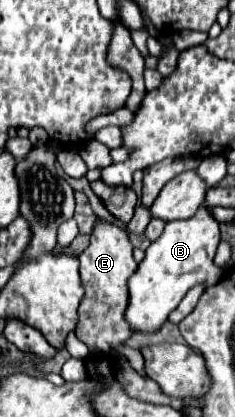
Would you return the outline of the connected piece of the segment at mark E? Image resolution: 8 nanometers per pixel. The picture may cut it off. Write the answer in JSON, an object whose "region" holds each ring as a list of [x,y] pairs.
{"region":[[[97,221],[89,247],[77,257],[81,281],[85,287],[85,299],[79,307],[77,337],[89,347],[91,353],[107,355],[113,345],[125,343],[133,333],[133,329],[125,321],[125,309],[129,303],[127,281],[137,271],[137,263],[133,259],[131,249],[133,247],[125,229],[119,229],[113,223]]]}

